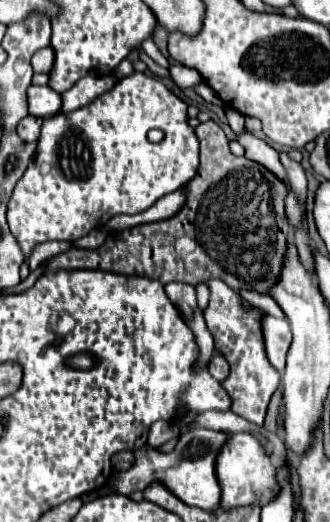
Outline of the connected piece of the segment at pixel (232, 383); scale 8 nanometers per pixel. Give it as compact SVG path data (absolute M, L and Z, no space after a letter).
M207 280L205 284L211 292L211 300L209 300L209 306L203 312L203 316L205 316L207 328L211 330L211 334L215 338L217 350L221 350L221 354L225 354L225 358L231 366L231 374L223 382L225 390L229 390L229 396L233 400L231 410L235 414L247 418L249 422L263 424L269 400L279 386L279 372L275 368L267 368L267 356L265 356L263 334L261 334L261 314L263 312L261 310L247 312L241 306L237 292L233 292L221 280Z

